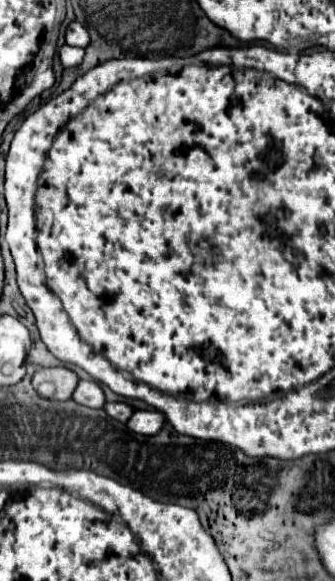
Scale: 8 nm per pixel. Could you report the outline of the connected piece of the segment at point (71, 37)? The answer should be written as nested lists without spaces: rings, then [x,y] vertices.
[[[73,21],[67,27],[65,41],[67,41],[67,45],[73,45],[73,47],[87,47],[89,45],[89,33],[87,33],[85,27],[81,27],[81,23]]]

